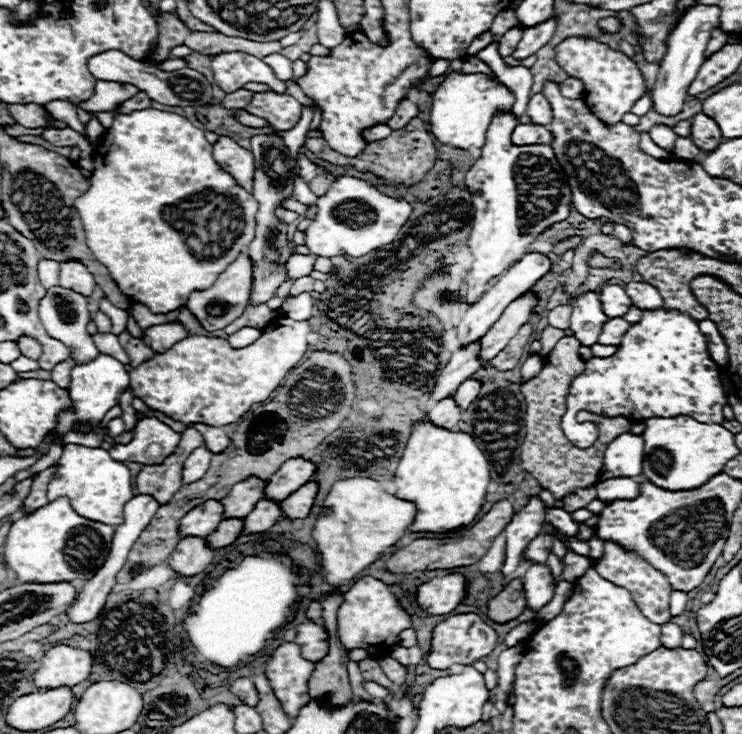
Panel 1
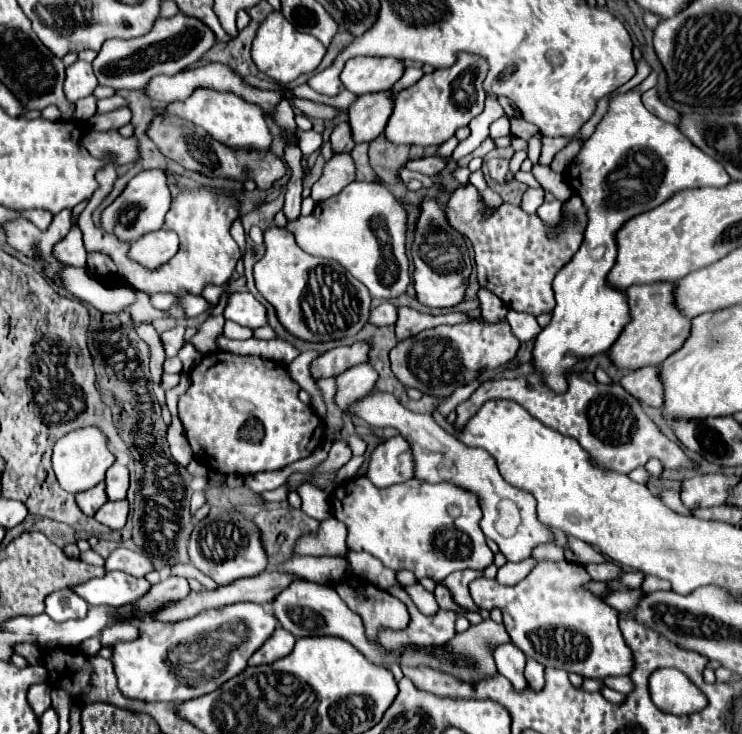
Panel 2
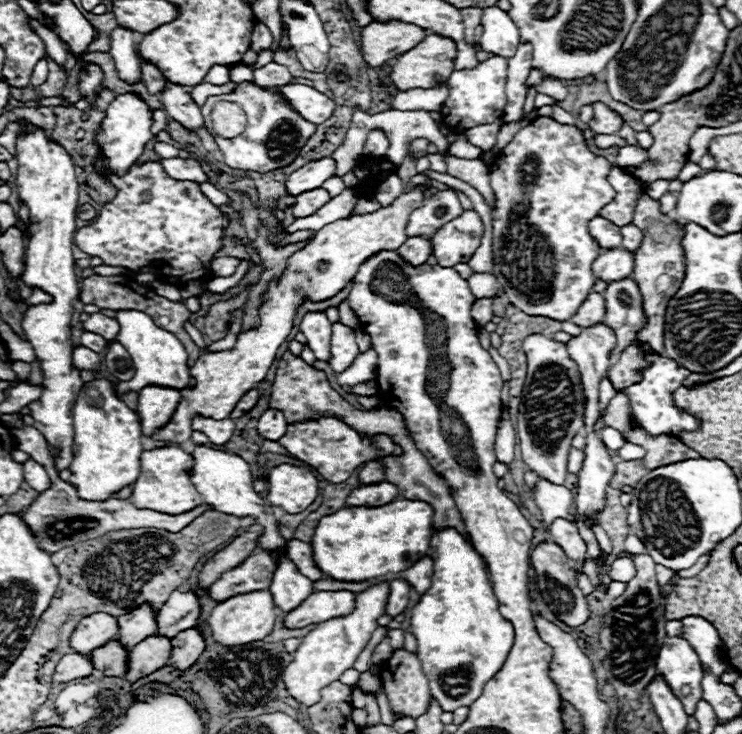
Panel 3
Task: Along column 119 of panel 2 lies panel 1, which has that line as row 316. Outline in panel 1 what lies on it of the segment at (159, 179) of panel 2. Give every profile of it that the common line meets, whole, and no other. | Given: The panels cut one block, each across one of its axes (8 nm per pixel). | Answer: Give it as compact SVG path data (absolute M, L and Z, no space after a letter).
M242 252L226 270L224 274L220 274L220 278L216 278L216 282L208 288L208 290L200 290L196 294L192 294L192 298L188 298L186 308L200 320L200 324L206 330L222 330L226 328L232 320L236 320L244 308L248 306L250 300L250 292L252 292L252 260L246 252Z

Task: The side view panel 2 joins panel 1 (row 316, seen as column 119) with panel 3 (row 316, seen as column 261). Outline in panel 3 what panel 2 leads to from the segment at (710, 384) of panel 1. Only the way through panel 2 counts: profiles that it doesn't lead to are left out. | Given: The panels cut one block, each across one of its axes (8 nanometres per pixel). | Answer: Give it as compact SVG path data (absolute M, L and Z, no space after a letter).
M632 278L620 282L610 282L604 290L606 316L604 322L612 326L616 334L616 350L612 350L612 360L622 354L630 344L638 344L638 330L646 326L646 314L642 308L642 294Z

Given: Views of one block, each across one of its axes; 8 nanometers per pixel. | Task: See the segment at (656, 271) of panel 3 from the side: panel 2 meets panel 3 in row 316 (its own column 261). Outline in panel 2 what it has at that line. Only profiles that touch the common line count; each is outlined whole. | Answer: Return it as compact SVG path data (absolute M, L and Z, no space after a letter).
M278 626L276 632L264 642L264 646L258 648L258 650L252 654L252 658L250 658L248 664L260 666L260 664L276 662L278 658L284 658L286 654L292 652L294 642L296 642L296 638L294 638L290 632L284 632L284 628Z

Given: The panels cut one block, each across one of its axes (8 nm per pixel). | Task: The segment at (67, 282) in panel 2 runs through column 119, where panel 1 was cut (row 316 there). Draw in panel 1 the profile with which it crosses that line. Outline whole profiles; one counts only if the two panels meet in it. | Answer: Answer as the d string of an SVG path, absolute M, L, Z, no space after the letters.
M308 292L296 296L296 298L290 298L282 308L282 316L286 318L292 318L292 320L310 320L312 318L312 296Z

